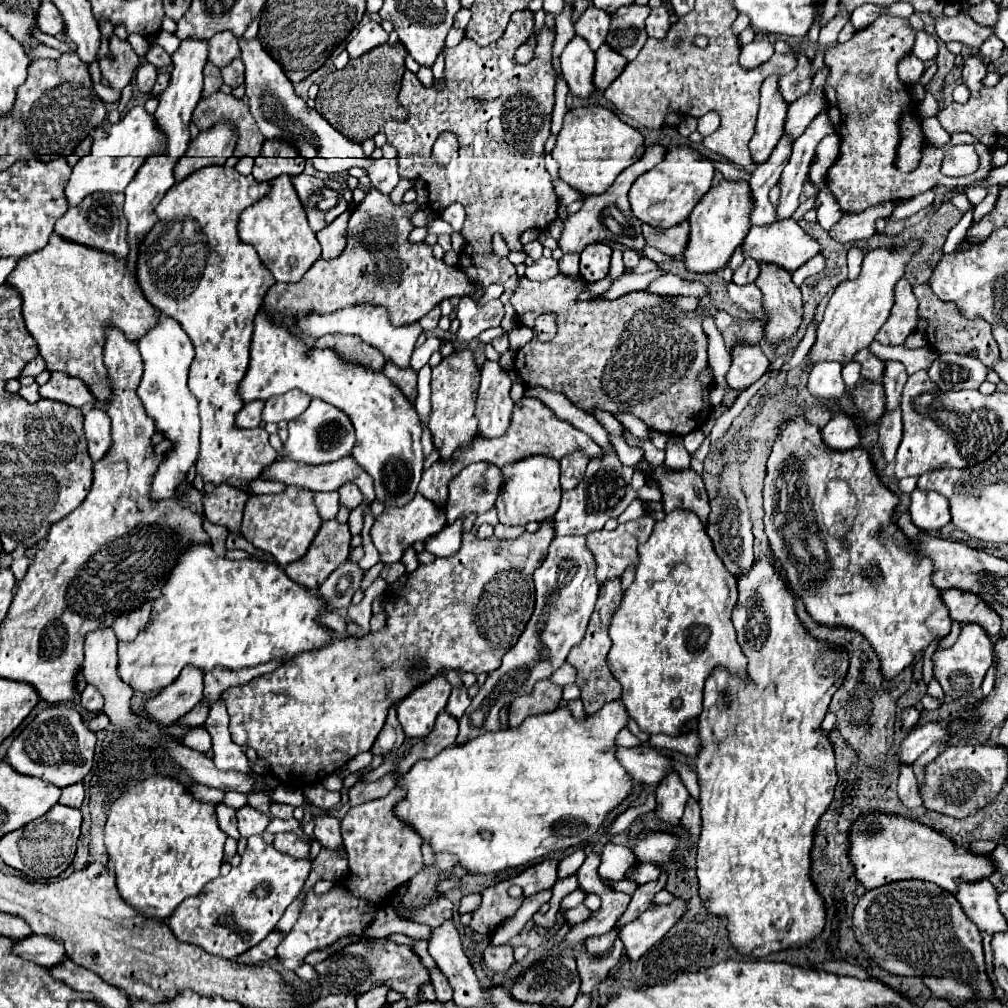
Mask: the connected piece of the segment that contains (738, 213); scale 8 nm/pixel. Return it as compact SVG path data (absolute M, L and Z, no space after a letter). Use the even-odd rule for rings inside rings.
M722 180L718 186L710 188L710 192L698 202L698 206L692 210L688 218L690 238L684 250L686 268L696 274L710 274L722 270L750 230L750 218L748 218L750 210L752 210L752 196L748 190L748 182Z

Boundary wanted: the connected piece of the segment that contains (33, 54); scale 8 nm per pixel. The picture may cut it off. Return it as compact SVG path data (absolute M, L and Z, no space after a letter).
M39 44L30 53L28 53L28 57L31 60L36 58L58 59L61 55L62 53L59 50L46 46L44 44Z

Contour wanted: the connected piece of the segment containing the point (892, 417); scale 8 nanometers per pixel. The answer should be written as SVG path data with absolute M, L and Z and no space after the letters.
M900 408L886 410L884 416L882 416L878 444L880 444L880 448L884 452L884 458L888 462L894 462L900 440L902 440L902 414L900 414Z

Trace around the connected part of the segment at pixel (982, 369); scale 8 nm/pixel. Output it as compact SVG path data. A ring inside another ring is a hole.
M940 354L932 362L928 374L940 390L978 390L978 386L986 380L988 368L972 356Z

